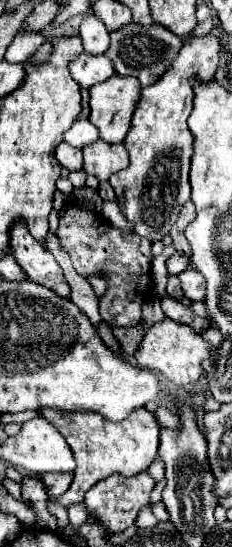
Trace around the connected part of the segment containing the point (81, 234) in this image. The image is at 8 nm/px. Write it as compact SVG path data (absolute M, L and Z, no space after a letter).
M68 204L60 210L60 226L56 232L60 246L72 258L72 264L80 276L106 272L108 276L108 290L100 300L100 316L114 328L114 326L136 326L140 322L140 310L146 298L152 294L152 244L134 234L120 232L110 226L110 222L102 216L80 208L78 204Z

